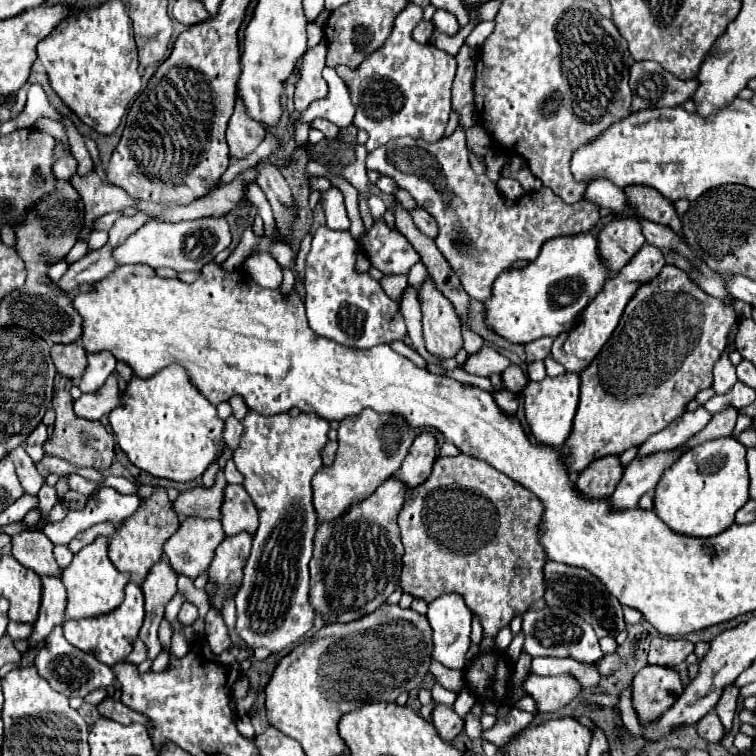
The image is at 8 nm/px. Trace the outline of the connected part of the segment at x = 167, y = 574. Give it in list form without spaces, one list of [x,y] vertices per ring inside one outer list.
[[[165,557],[151,567],[147,577],[141,581],[141,589],[145,597],[145,621],[139,637],[147,645],[147,659],[153,661],[161,653],[161,643],[157,637],[159,621],[163,619],[165,605],[177,593],[177,573]]]

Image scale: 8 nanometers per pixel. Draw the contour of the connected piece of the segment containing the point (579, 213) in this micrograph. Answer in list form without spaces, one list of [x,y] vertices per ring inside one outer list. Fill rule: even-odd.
[[[457,127],[457,131],[451,137],[441,139],[437,143],[427,143],[415,137],[393,139],[375,151],[369,151],[365,163],[367,163],[367,169],[391,177],[399,189],[407,189],[411,197],[417,201],[417,205],[423,207],[439,223],[439,237],[435,239],[435,243],[439,251],[443,253],[443,257],[447,259],[447,263],[451,265],[451,269],[461,279],[461,285],[467,291],[467,295],[477,301],[485,301],[491,295],[493,281],[497,279],[499,273],[507,271],[511,263],[515,261],[531,263],[539,255],[541,245],[545,241],[557,235],[569,237],[569,235],[591,231],[593,225],[599,221],[599,205],[591,201],[579,201],[579,203],[567,205],[549,187],[541,187],[539,191],[525,193],[519,203],[515,203],[513,207],[507,207],[495,183],[491,181],[481,183],[479,177],[475,177],[469,165],[469,157],[467,157],[467,143],[465,143],[463,127]]]

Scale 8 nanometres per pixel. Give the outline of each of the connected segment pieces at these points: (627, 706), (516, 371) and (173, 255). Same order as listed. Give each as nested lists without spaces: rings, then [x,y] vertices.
[[[625,688],[621,693],[621,701],[618,705],[624,726],[633,737],[641,734],[642,727],[637,719],[637,714],[632,707],[631,691]]]
[[[509,365],[503,373],[503,385],[505,389],[511,389],[513,393],[521,393],[521,389],[527,385],[527,375],[517,365]]]
[[[205,217],[183,223],[159,223],[151,221],[133,233],[123,245],[111,251],[117,265],[151,265],[153,269],[169,267],[175,271],[201,271],[215,259],[217,253],[231,243],[231,231],[223,217]]]

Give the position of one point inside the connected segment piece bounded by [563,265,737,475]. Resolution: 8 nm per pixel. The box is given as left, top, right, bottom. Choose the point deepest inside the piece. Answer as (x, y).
(618, 409)

